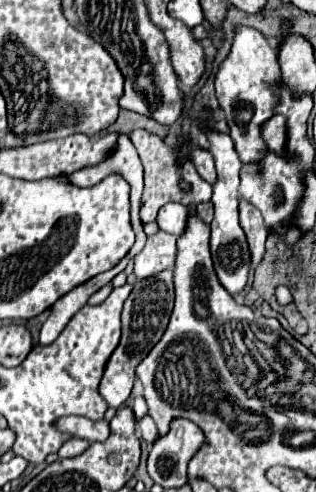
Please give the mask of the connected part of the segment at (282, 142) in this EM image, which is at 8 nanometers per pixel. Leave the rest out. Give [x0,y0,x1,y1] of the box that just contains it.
[264,115,286,155]

